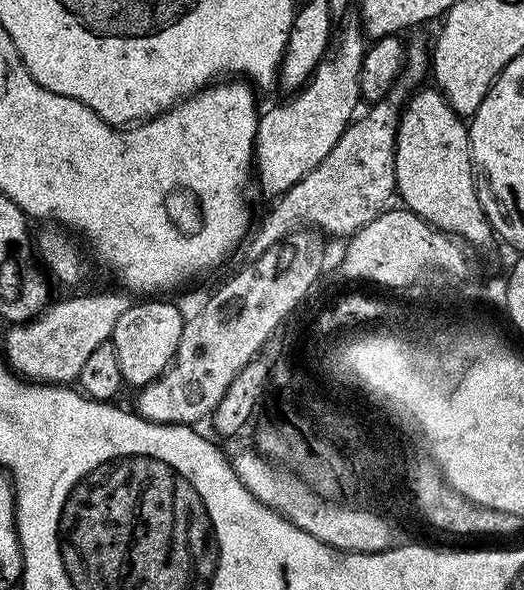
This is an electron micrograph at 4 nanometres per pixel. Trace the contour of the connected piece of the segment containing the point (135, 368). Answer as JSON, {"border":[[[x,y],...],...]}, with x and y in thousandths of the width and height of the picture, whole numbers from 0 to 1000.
{"border":[[[271,507],[252,514],[229,541],[221,541],[216,581],[221,605],[229,608],[229,636],[242,654],[269,656],[290,649],[302,637],[315,632],[332,610],[336,588],[344,581],[351,531],[317,507]]]}

